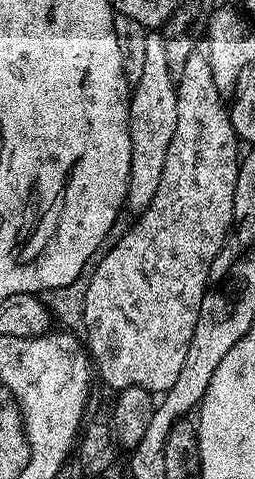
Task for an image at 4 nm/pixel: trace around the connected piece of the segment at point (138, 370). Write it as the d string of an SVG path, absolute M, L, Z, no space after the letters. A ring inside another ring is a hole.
M195 51L191 54L183 70L183 77L176 81L175 84L177 87L179 119L175 123L175 135L171 135L171 147L167 147L167 163L163 163L163 176L159 178L159 191L155 191L155 199L151 199L151 203L145 208L143 216L138 220L142 221L134 229L127 230L121 238L116 238L112 242L114 246L113 253L109 254L108 261L101 265L101 269L96 270L94 275L92 275L94 280L91 288L89 288L89 300L79 307L80 316L82 313L85 323L83 341L87 346L88 356L95 366L96 376L98 373L113 388L113 391L120 391L127 387L143 387L154 395L164 395L171 387L171 383L175 383L175 379L179 379L179 371L183 371L183 359L187 359L191 335L195 335L195 323L199 319L201 304L207 292L205 284L210 284L211 281L209 275L211 263L215 259L215 255L219 255L229 230L233 228L235 179L237 178L237 167L239 164L239 152L237 153L239 138L228 119L226 106L221 103L223 93L222 90L215 87L215 79L211 75L208 56L201 51Z

